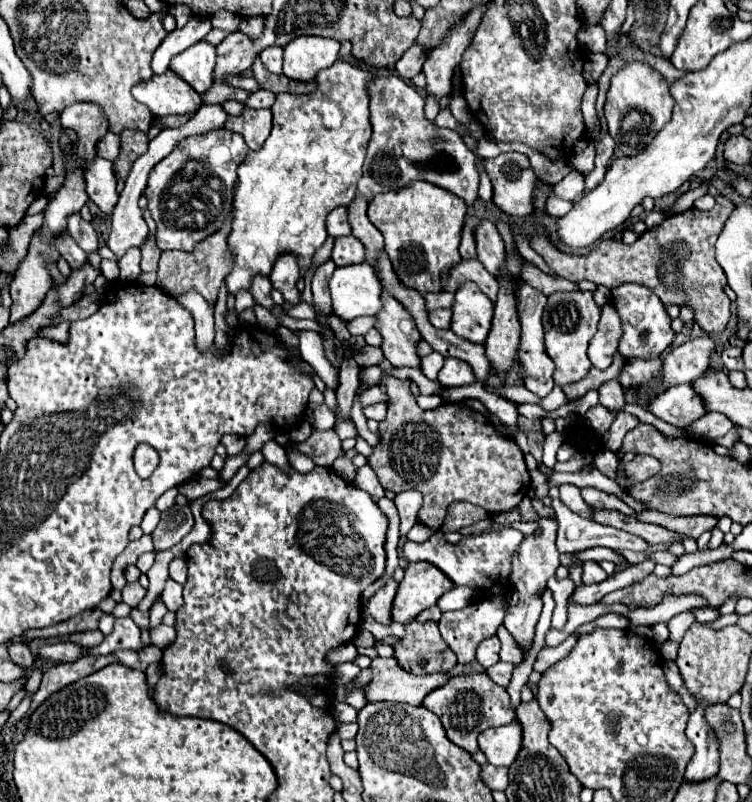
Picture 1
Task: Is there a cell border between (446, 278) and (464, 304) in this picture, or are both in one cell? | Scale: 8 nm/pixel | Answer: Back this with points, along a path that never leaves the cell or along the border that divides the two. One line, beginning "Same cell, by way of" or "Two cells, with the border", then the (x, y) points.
Two cells, with the border (454, 292), (457, 292), (458, 286), (461, 286), (463, 283), (473, 282), (494, 302)

